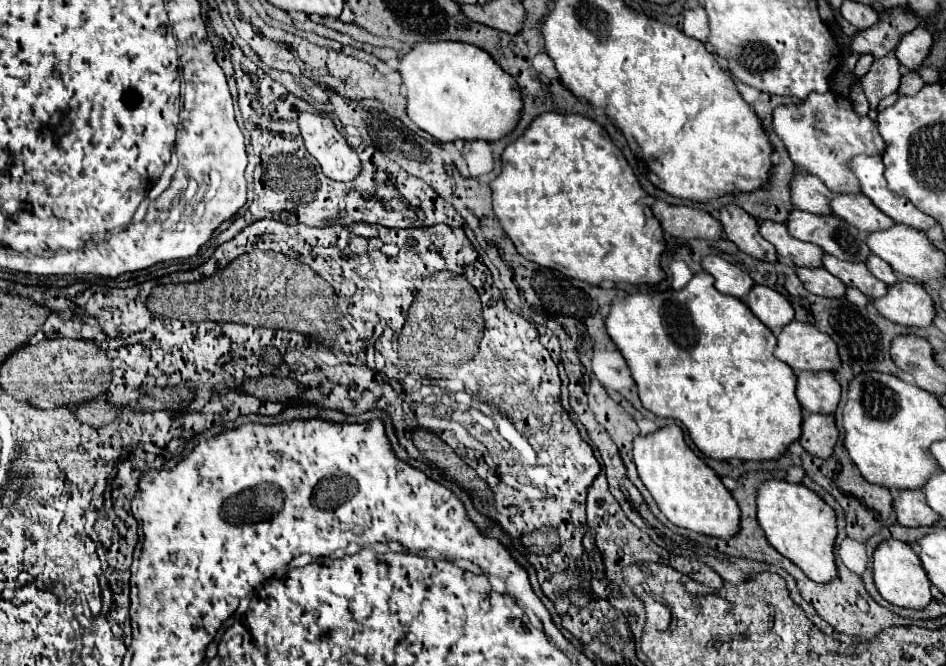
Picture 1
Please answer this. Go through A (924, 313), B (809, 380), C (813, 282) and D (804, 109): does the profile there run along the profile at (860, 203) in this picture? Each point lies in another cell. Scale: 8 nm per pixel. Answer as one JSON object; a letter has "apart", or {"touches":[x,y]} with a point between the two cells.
{"A":"apart","B":"apart","C":"apart","D":{"touches":[847,193]}}

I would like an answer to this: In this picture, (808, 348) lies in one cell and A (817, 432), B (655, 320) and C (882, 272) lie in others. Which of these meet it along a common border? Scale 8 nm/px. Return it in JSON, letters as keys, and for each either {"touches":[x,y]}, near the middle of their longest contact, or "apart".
{"A":"apart","B":{"touches":[780,359]},"C":"apart"}

